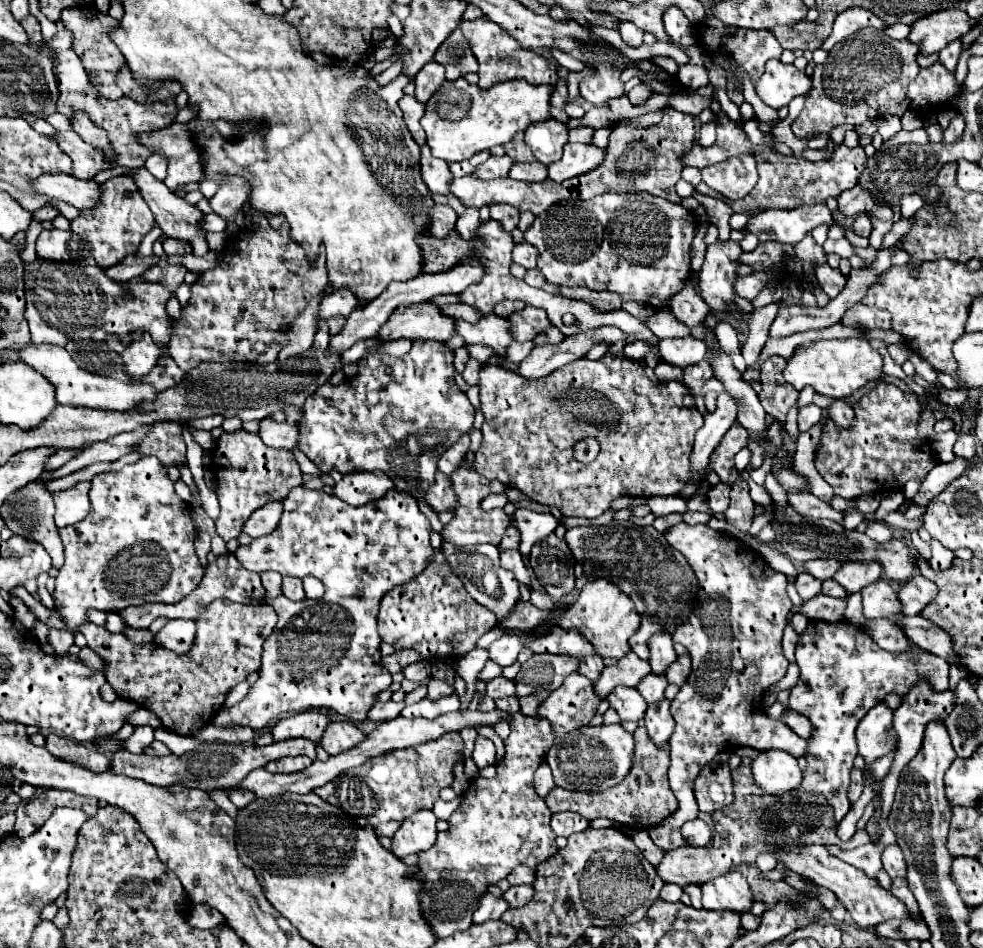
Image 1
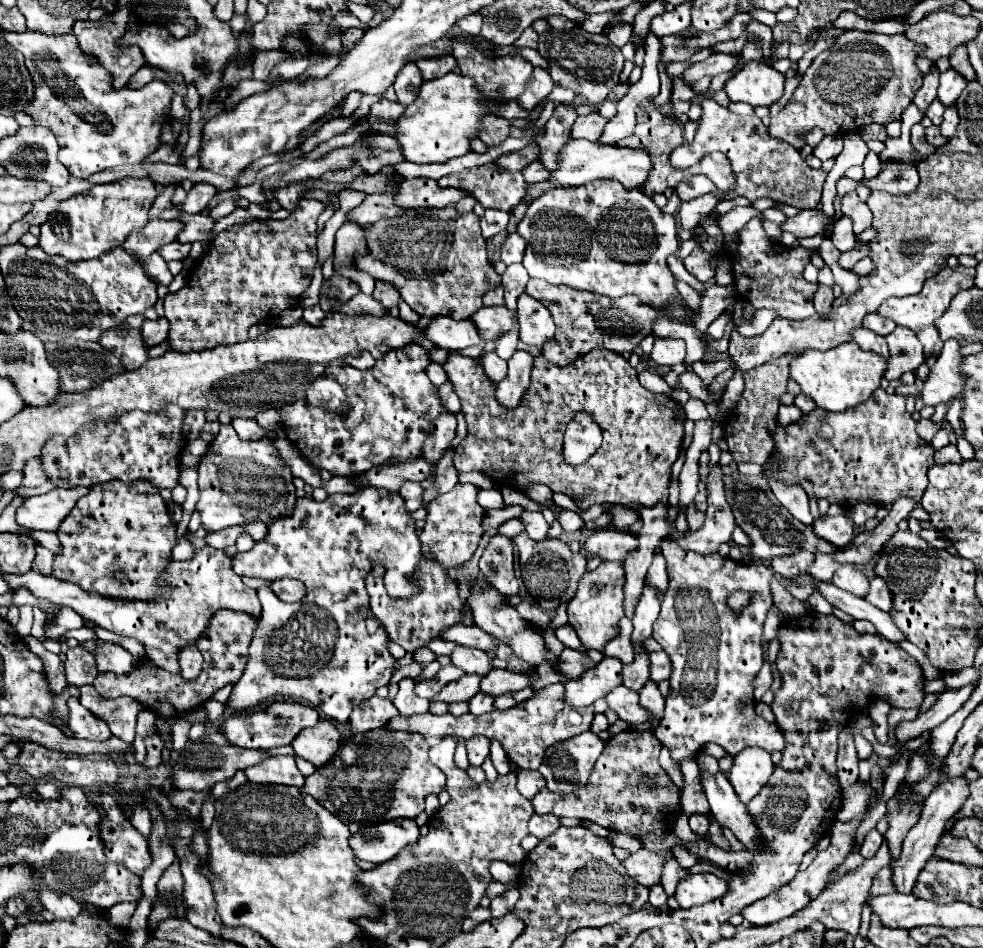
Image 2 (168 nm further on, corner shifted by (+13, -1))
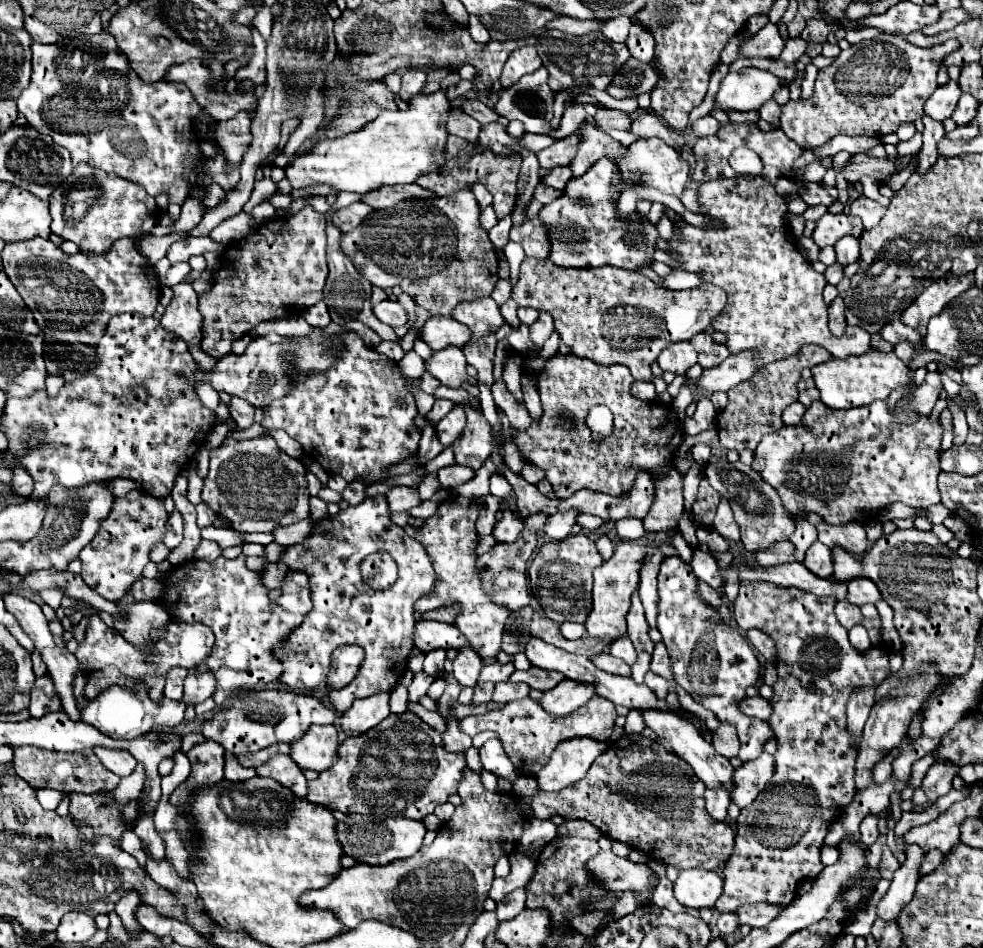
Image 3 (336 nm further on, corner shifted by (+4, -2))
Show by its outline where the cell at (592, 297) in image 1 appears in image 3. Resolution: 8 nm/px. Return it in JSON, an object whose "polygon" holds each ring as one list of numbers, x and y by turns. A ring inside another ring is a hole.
{"polygon":[[526,257,520,265,518,283,512,287,512,299,518,303,518,307,548,311,562,343,568,345,576,357,590,359,600,365,626,365,636,381,654,381,650,367,660,351,668,343,690,341,696,333,702,333,726,305,726,293,710,283,702,283,686,291,670,291,636,271,630,273,628,269,614,269,610,265,598,269,558,269,558,265,554,265,550,259,532,257]]}

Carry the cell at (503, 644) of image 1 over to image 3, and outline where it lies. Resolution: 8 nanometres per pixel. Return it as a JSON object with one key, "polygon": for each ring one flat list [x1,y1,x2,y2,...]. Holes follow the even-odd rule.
{"polygon":[[470,647,458,649,454,663,454,677,462,687,474,687,478,683,478,675,482,671,482,659,478,653,474,653]]}

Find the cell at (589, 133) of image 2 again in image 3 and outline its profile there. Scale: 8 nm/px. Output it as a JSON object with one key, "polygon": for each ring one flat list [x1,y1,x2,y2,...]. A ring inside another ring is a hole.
{"polygon":[[604,109,604,111,598,111,596,117,598,125,604,129,604,131,610,131,610,129,630,129,632,127,632,117,624,111,618,111,618,109]]}

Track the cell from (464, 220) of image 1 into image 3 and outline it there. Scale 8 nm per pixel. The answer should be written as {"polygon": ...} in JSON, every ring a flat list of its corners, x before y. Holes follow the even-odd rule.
{"polygon":[[474,183,472,191,474,191,474,195,476,195,476,199,478,199,478,203,480,203,482,209,488,207,488,205,492,205,492,195,490,195,490,191,482,183]]}

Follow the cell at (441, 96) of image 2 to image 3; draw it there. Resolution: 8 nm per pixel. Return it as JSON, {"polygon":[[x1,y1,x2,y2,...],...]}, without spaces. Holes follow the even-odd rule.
{"polygon":[[442,89,432,95,418,93,418,97,410,99,406,111,382,111,376,121,360,131,318,141,312,149,286,165,286,179,292,189,328,185,336,191,354,191,362,195,384,185,414,183,422,173,438,171,440,163,446,159,442,149,448,137,444,127,448,113,450,103]]}

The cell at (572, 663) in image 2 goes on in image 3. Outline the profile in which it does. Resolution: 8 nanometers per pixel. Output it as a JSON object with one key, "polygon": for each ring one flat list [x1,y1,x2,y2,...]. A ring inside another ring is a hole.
{"polygon":[[600,653,594,657,594,665,606,673,614,673,614,675,624,675,628,677,630,675,630,667,626,663,622,663,620,659,608,655,608,653]]}

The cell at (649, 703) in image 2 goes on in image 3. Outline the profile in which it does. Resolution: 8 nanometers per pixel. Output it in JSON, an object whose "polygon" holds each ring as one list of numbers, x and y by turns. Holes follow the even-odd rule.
{"polygon":[[648,671,646,677,644,677,644,683,656,693,658,699,664,699,666,697,666,693,668,693,668,681,664,677,658,677,656,673]]}

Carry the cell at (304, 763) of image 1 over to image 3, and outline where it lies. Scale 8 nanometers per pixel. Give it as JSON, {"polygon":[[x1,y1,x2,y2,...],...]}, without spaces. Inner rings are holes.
{"polygon":[[274,755,266,765,256,767,256,773,262,777,272,777,292,791,294,797,306,797,306,777,302,769,290,759,290,755]]}

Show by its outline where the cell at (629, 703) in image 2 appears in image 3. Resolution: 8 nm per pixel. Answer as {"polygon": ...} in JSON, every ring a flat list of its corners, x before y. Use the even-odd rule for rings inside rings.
{"polygon":[[642,711,642,713,644,713,644,719,646,719,648,727,652,731,656,731,660,739,666,739,670,743,672,751,678,757,682,757,696,771,696,777,700,781,704,781,704,785,708,789,720,789,720,787,724,787,726,791,734,789,734,785,732,785,732,771,734,769,732,769,730,761,726,757,722,757,720,753,716,753,716,749,700,735,700,731,694,725,690,725,688,721,684,721,678,715,674,717,672,713,662,713,662,711]]}

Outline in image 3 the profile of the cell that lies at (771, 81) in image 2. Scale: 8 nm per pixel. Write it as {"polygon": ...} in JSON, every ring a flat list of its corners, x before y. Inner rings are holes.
{"polygon":[[742,69,730,71,714,95,714,107,722,111,760,109,780,89,780,79,768,71]]}

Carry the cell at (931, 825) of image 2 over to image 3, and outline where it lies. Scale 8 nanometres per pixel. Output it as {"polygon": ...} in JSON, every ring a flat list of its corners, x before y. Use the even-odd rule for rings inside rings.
{"polygon":[[910,845,906,849,906,863,894,873,894,879,890,883,888,893,880,899,876,913,880,919,884,921,892,921,898,917,898,913,902,911,904,905,910,903,910,899,914,897,916,891,916,883,918,883,918,867,922,863,924,851,918,849,918,845]]}

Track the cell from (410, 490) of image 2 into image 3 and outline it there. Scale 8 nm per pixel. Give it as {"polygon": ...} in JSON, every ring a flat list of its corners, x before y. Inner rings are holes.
{"polygon":[[404,485,392,487,386,493,386,501,388,501,392,511,408,511,420,503,416,487,404,487]]}

